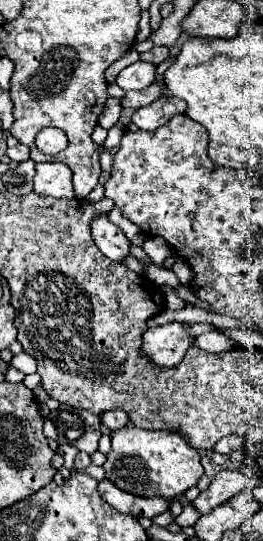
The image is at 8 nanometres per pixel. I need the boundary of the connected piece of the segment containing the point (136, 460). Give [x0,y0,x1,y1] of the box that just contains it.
[103,426,203,500]

